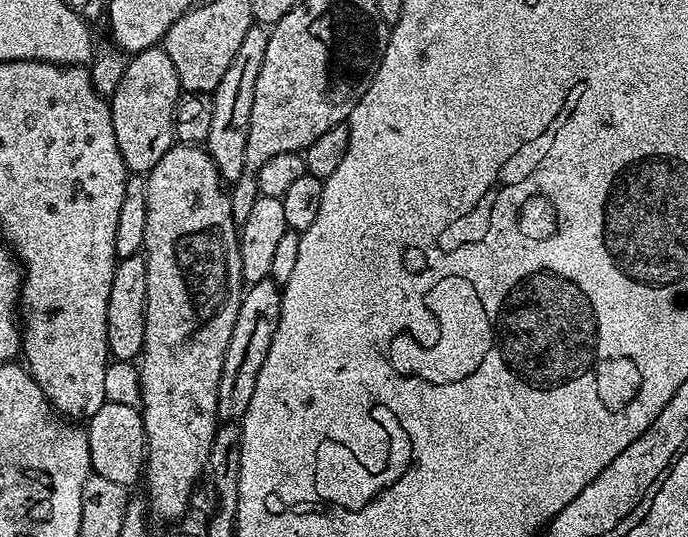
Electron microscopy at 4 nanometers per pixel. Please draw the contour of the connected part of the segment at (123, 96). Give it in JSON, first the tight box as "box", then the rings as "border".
{"box":[110,46,181,174],"border":[[[162,46],[147,48],[129,59],[126,74],[122,74],[122,82],[118,82],[118,90],[110,98],[114,138],[118,138],[118,150],[129,173],[147,174],[172,148],[172,119],[181,91],[174,62],[170,62],[170,54]]]}

